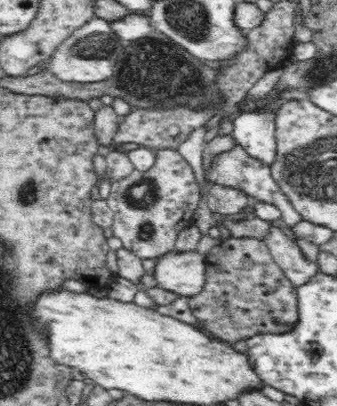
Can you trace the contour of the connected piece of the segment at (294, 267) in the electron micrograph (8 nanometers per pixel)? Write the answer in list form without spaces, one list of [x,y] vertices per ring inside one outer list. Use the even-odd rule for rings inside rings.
[[[272,223],[267,226],[265,236],[261,238],[267,247],[267,252],[275,261],[275,264],[281,275],[289,279],[292,284],[301,284],[307,282],[307,278],[318,270],[317,263],[307,263],[299,255],[299,249],[293,245],[293,240],[285,235],[285,232],[273,226]]]

